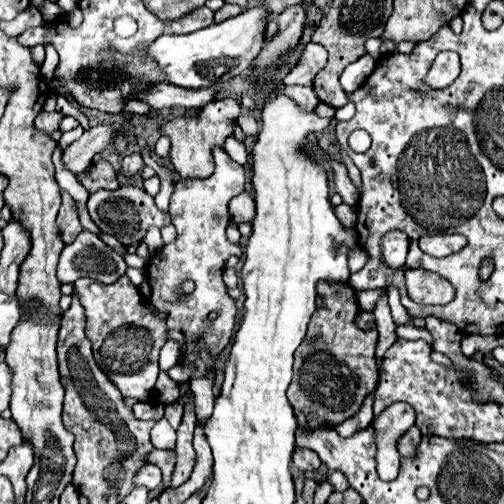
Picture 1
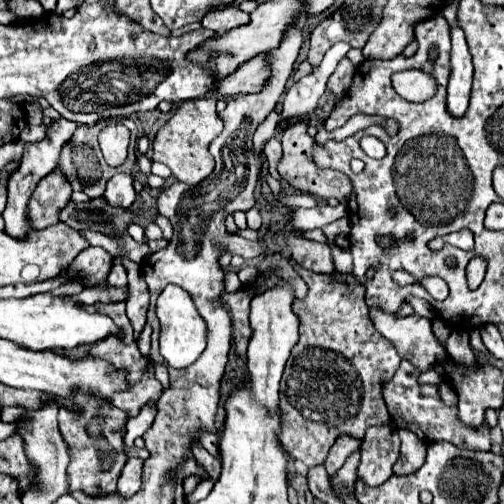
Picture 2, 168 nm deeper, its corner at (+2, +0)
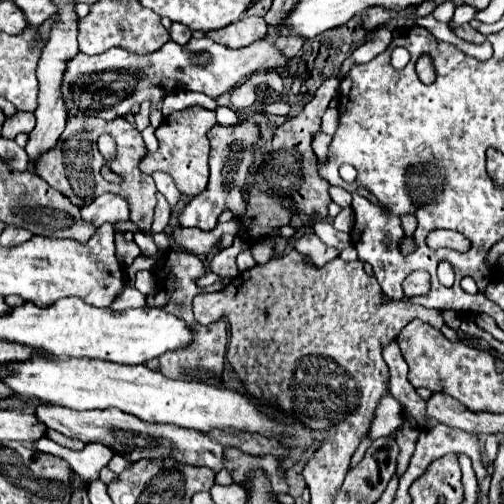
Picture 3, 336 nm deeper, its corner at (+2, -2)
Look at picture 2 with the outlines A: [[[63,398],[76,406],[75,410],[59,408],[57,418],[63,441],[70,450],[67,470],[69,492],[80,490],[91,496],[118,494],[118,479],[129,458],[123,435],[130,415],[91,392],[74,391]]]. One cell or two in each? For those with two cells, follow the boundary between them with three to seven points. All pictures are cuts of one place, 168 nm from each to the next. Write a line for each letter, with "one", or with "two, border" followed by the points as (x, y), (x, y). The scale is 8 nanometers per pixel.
A: one

